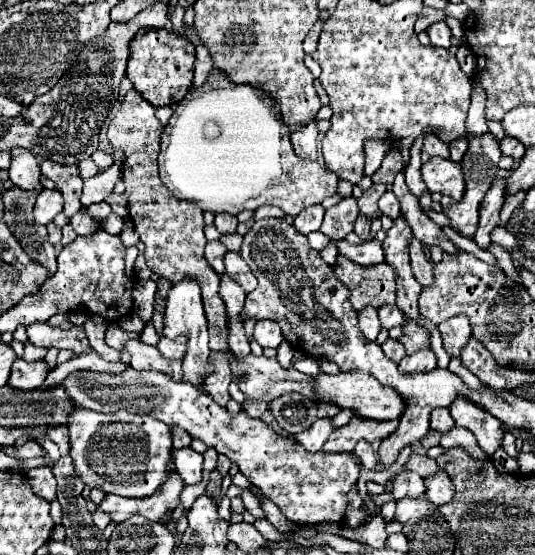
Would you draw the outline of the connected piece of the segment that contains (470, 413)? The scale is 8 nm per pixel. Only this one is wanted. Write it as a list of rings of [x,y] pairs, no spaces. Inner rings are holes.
[[[457,398],[457,402],[453,402],[453,408],[449,410],[457,426],[473,432],[483,452],[493,456],[493,452],[503,446],[503,434],[507,430],[491,414],[485,414],[481,406],[473,406],[473,402],[465,402],[463,398]]]

